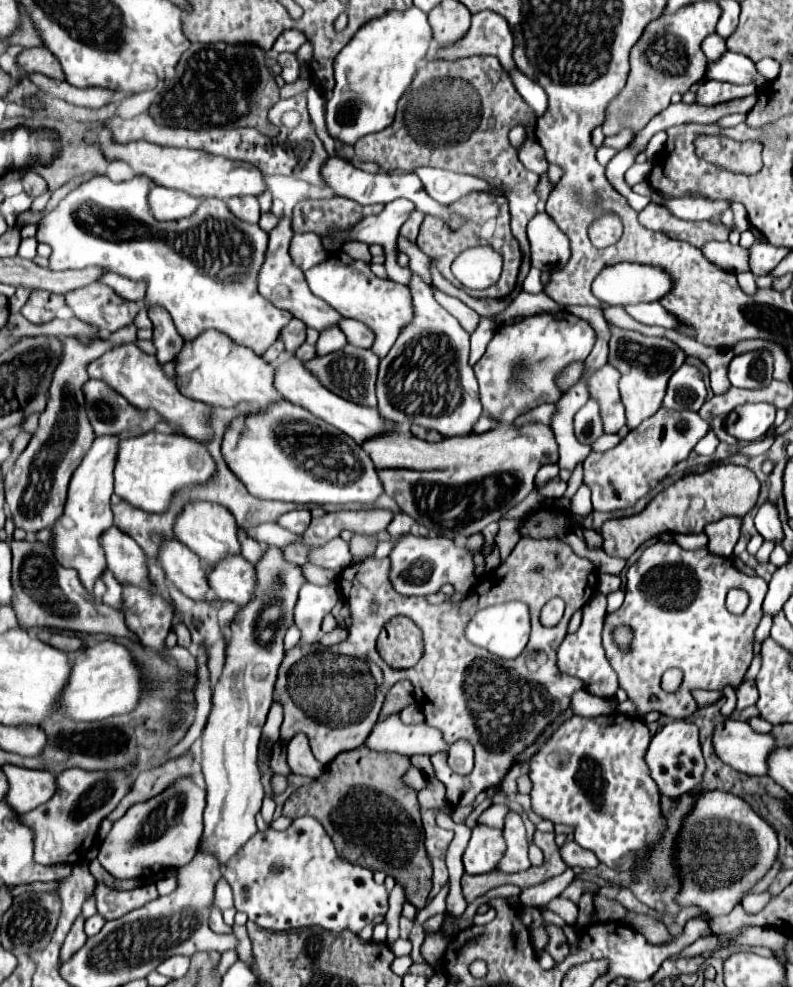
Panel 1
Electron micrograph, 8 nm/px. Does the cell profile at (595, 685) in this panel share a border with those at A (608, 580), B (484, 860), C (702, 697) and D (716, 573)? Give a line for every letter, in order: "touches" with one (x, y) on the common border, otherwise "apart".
A: touches (602, 593)
B: apart
C: apart
D: touches (605, 652)

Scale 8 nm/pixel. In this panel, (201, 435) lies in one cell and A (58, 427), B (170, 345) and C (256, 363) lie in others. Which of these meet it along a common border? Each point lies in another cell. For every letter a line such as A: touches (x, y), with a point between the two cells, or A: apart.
A: touches (103, 354)
B: touches (157, 360)
C: touches (189, 397)

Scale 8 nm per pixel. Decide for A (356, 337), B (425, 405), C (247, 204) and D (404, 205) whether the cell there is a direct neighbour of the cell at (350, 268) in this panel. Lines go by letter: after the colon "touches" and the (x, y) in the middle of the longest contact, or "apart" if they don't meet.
A: touches (362, 324)
B: touches (405, 324)
C: apart
D: touches (397, 282)

